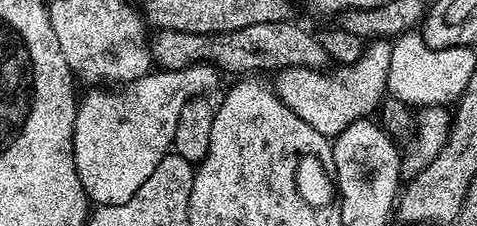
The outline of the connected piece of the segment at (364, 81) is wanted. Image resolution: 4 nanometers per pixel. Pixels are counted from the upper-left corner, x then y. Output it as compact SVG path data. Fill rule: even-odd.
M387 38L370 41L362 49L359 60L352 65L338 65L336 68L312 70L296 66L276 71L271 85L277 94L299 116L299 120L307 120L315 132L319 132L330 140L336 138L343 128L368 119L369 114L380 107L389 89L389 69L391 68L391 52L393 42Z

